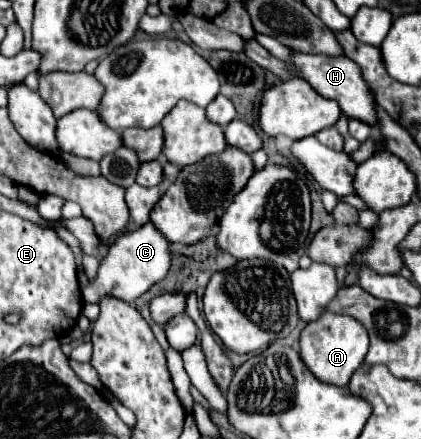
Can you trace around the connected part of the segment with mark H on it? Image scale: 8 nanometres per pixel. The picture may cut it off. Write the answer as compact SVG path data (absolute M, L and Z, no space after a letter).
M291 50L291 52L293 52L293 60L289 60L289 62L293 64L293 68L297 68L297 78L303 78L305 82L309 82L321 96L335 100L347 118L357 118L361 122L375 126L375 122L377 122L375 96L369 90L369 86L365 84L361 70L357 68L357 64L353 64L353 60L349 60L347 56L305 54L305 52L297 52L297 50Z

